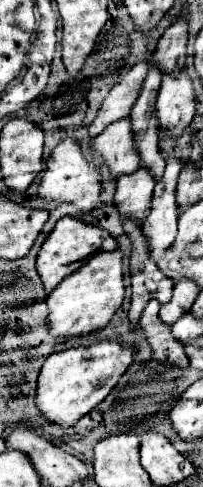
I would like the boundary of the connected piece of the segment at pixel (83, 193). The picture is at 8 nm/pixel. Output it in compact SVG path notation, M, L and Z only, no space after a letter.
M66 138L62 144L54 148L46 162L46 172L42 176L42 182L38 186L38 196L48 202L56 204L76 204L80 214L86 214L98 206L100 200L100 170L88 162L82 154L82 148L76 140Z

